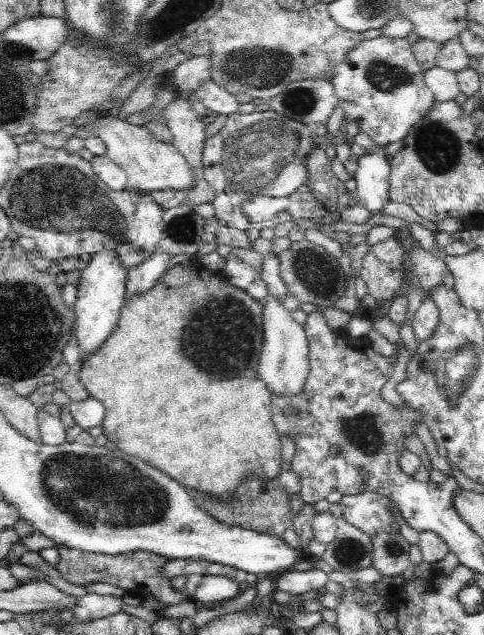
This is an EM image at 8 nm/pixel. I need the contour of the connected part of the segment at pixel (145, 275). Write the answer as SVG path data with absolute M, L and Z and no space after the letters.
M156 249L150 258L144 259L138 266L130 267L126 281L126 301L147 293L166 272L169 261L171 255Z

